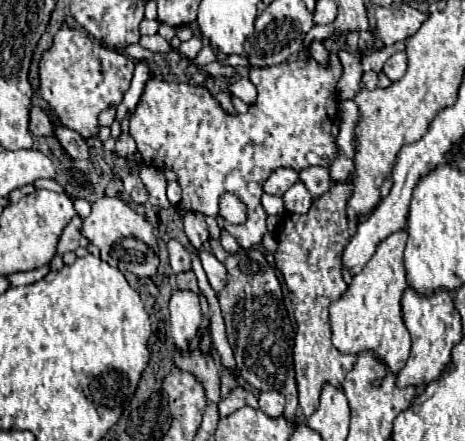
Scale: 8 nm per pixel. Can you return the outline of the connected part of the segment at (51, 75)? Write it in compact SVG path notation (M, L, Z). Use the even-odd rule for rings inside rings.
M60 28L52 46L40 58L38 94L48 102L60 126L76 130L84 140L88 140L98 134L98 114L122 102L124 92L130 88L132 72L132 58L102 46L98 40L92 40L76 28Z

